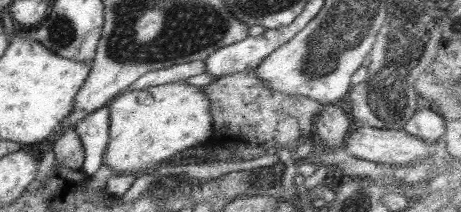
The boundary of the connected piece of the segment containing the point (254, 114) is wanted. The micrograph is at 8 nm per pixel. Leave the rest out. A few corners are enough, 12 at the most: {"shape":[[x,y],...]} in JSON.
{"shape":[[256,70],[200,86],[208,147],[246,161],[313,136],[318,101],[277,93]]}

